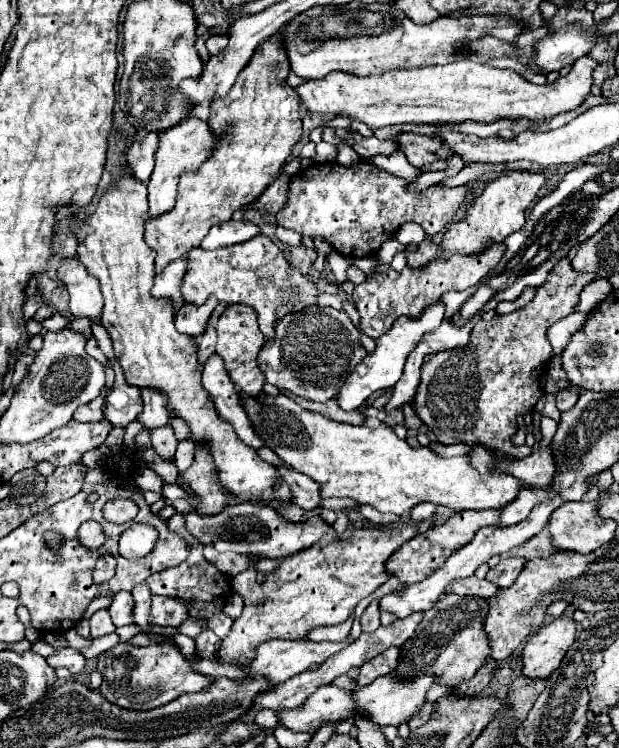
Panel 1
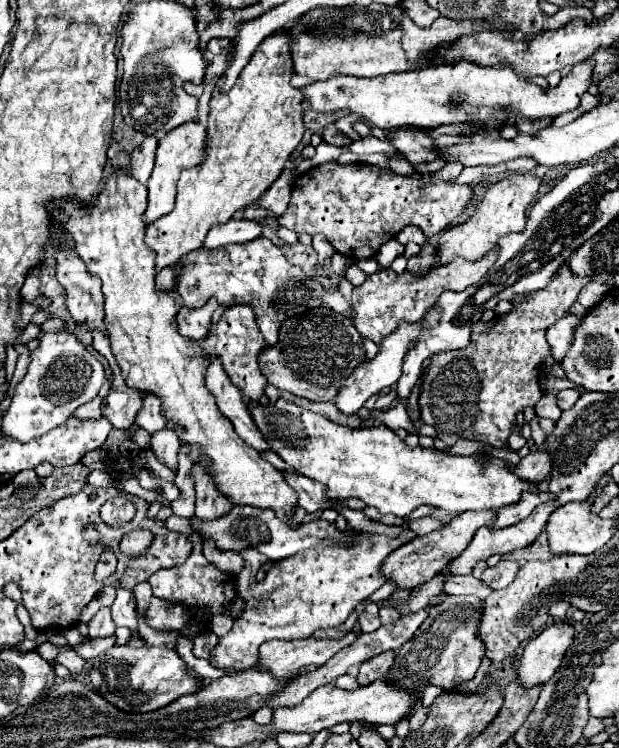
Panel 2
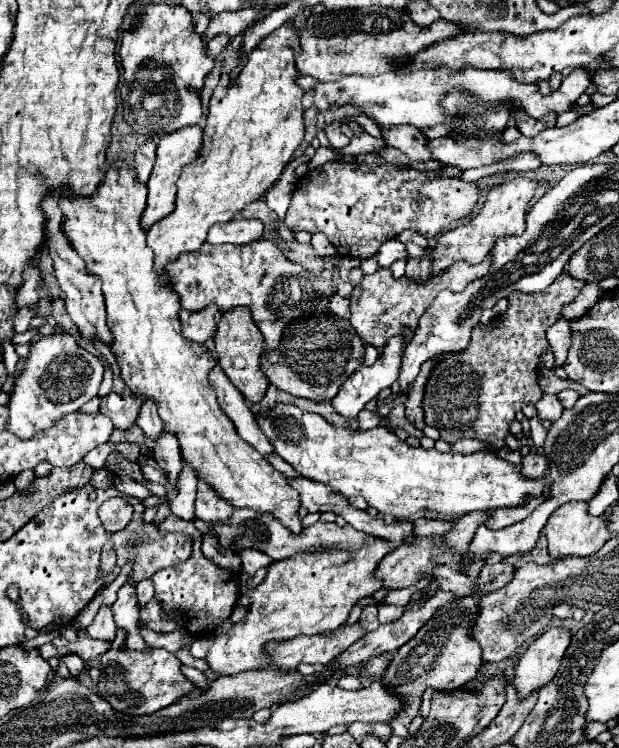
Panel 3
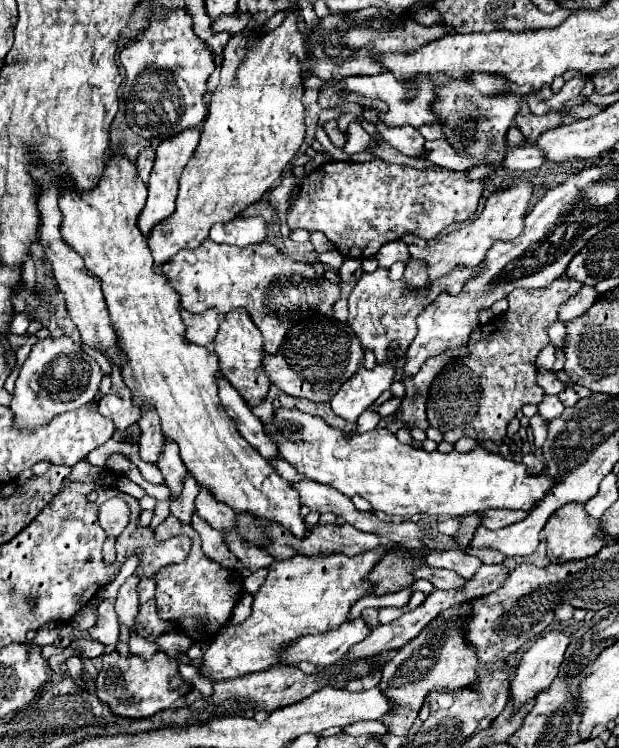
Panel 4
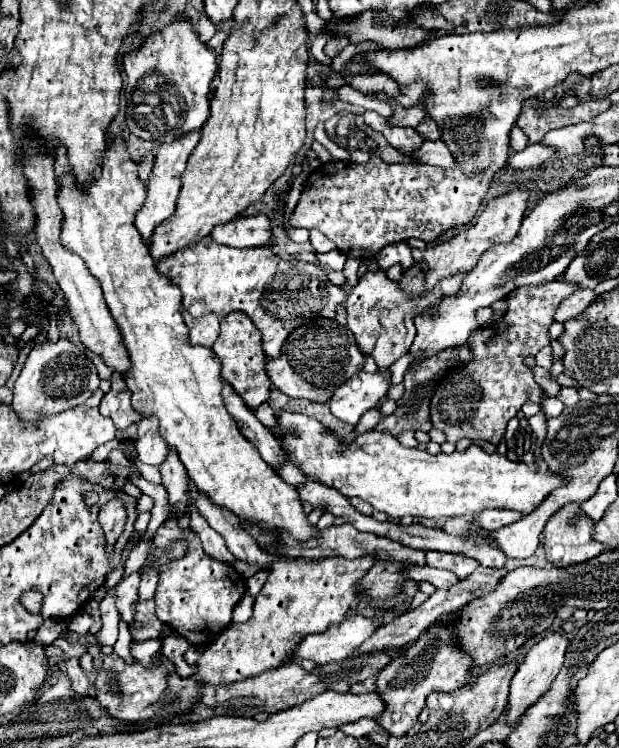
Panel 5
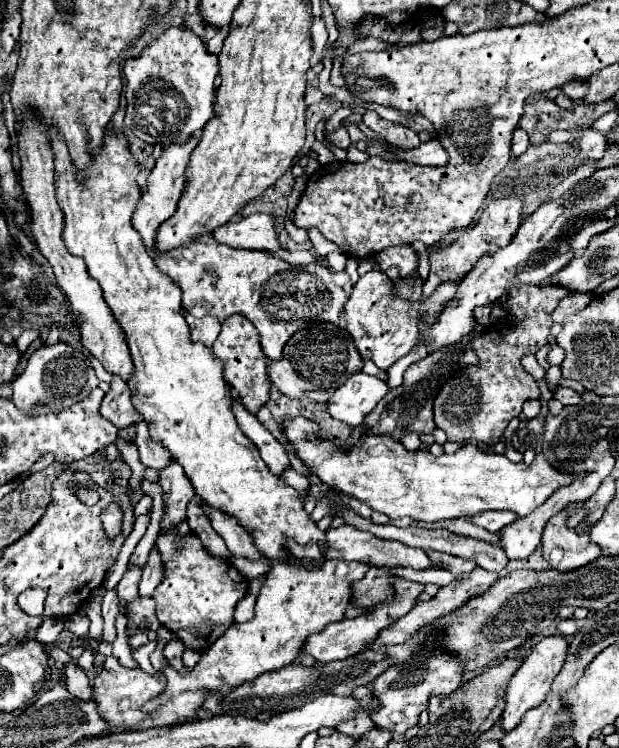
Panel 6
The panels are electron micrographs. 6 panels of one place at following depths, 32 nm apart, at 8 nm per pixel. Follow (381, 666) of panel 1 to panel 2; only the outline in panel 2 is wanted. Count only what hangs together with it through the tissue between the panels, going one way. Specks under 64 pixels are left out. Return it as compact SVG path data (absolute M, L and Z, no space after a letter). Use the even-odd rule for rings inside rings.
M384 652L372 660L366 660L362 666L360 666L360 674L358 674L358 684L370 684L374 682L376 678L386 678L392 664L396 660L396 652Z

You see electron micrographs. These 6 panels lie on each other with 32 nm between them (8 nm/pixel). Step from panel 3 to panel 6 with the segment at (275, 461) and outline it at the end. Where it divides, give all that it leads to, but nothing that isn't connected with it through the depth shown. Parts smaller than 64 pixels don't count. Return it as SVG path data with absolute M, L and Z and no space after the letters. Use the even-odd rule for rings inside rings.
M288 466L284 472L282 472L282 478L292 486L292 488L296 488L298 490L298 494L302 494L304 490L308 490L308 478L304 476L304 474L300 474L296 468L292 468L292 466Z

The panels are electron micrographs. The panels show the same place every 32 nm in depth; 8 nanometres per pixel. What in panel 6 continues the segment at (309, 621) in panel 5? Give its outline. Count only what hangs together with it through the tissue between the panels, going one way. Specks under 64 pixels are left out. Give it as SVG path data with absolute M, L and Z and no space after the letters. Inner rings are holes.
M324 560L320 568L314 570L274 562L256 598L254 618L244 624L232 624L212 646L202 652L194 670L186 676L178 674L162 654L164 644L172 638L172 632L162 626L158 630L158 648L152 652L150 662L154 668L166 674L168 684L156 700L144 706L144 710L152 714L152 726L192 722L208 690L228 694L230 688L242 682L250 682L264 672L292 664L310 634L322 632L322 628L326 628L330 622L344 620L344 612L352 604L352 584L358 582L368 568L370 564L346 560Z

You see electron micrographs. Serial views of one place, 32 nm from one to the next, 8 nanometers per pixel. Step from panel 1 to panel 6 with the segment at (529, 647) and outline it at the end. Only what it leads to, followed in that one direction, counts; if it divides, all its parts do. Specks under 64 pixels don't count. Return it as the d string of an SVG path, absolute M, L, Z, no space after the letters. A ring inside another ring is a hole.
M560 634L548 636L544 640L540 640L530 654L524 658L522 666L516 670L516 674L510 678L508 682L508 694L506 694L506 708L502 714L502 728L504 730L512 730L520 724L520 718L524 716L526 710L538 706L544 702L552 680L556 678L556 674L560 672L564 660L566 660L566 652L568 652L568 640Z

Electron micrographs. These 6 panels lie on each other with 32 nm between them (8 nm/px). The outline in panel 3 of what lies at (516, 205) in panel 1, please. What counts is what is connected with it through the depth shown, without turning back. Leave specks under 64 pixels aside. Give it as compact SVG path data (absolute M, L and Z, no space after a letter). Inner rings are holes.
M516 176L512 180L506 180L498 186L494 186L488 192L486 202L482 204L480 212L468 224L458 226L450 232L444 232L438 238L438 244L432 246L432 252L430 252L430 256L434 258L432 274L438 274L438 272L446 270L456 260L466 260L468 264L478 264L494 248L498 238L506 236L506 234L524 232L524 228L526 228L526 210L528 210L528 204L530 204L536 188L538 188L538 182L530 180L530 178L524 178L524 176Z

